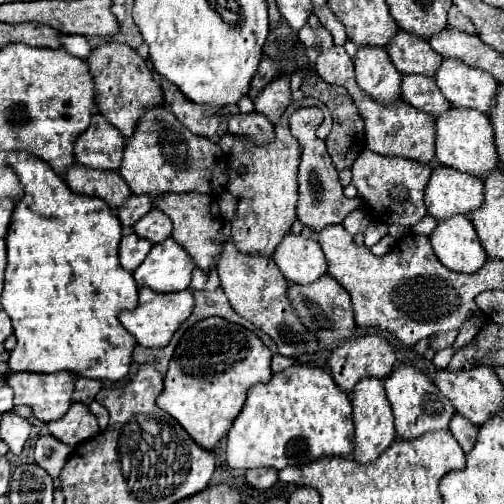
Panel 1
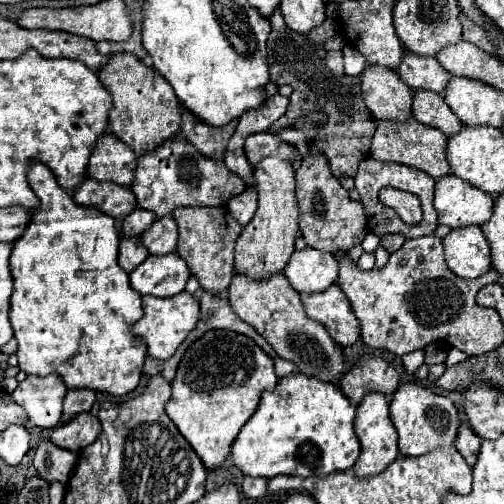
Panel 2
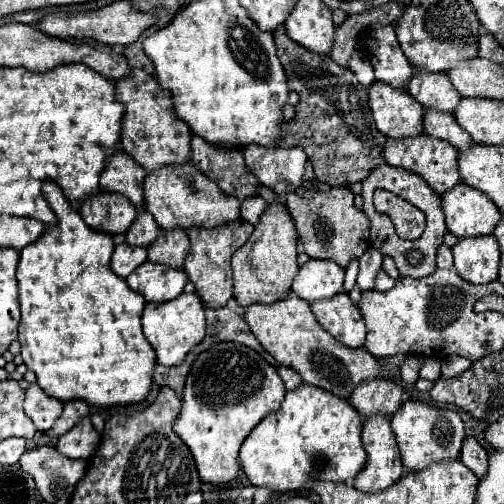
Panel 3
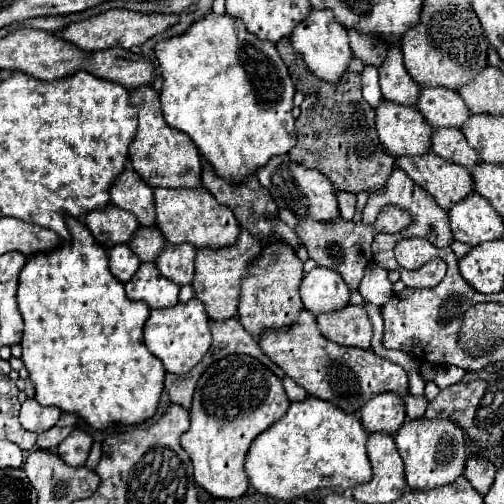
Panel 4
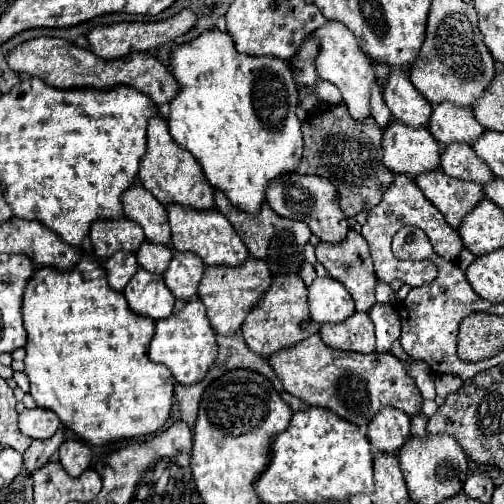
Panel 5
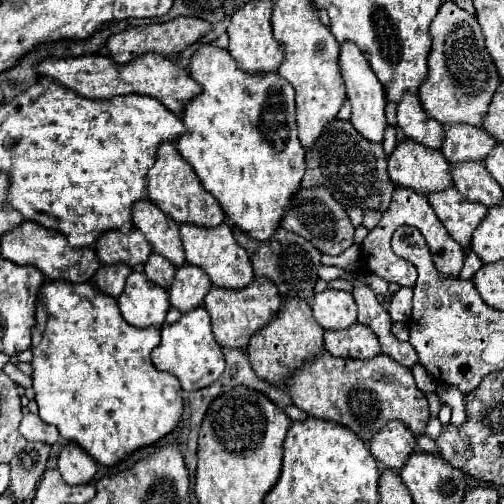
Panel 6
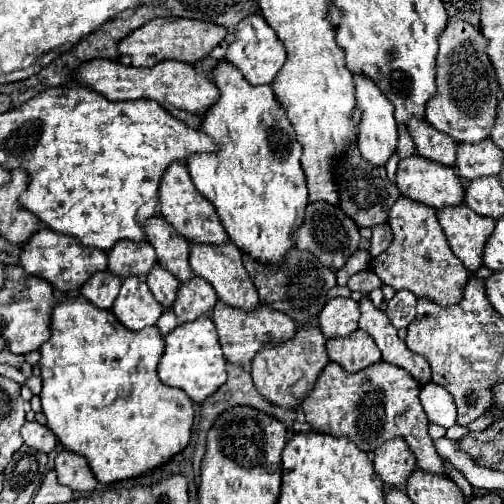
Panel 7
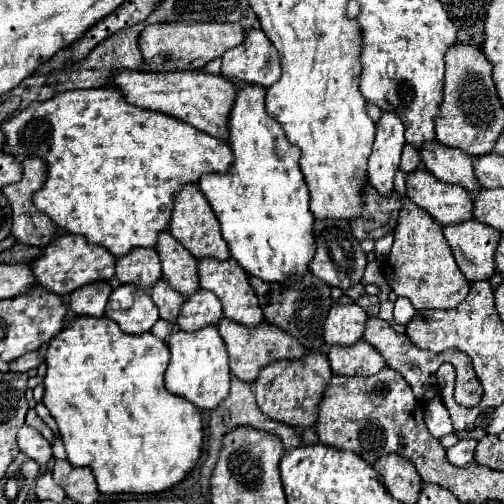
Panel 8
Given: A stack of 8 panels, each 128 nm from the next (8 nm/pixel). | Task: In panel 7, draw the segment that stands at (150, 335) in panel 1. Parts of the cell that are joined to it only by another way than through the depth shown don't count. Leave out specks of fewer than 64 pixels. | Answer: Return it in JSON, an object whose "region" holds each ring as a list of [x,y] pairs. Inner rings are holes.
{"region":[[[210,316],[184,322],[166,336],[166,350],[158,362],[158,376],[164,384],[182,388],[192,402],[204,400],[204,396],[210,396],[226,382],[226,358]]]}

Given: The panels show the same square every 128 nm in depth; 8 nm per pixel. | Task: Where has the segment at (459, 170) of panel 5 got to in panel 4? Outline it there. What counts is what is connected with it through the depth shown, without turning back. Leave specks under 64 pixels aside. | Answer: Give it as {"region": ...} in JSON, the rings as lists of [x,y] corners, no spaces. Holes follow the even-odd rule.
{"region":[[[434,128],[432,152],[468,168],[472,168],[478,162],[476,150],[468,146],[464,134],[458,128]]]}

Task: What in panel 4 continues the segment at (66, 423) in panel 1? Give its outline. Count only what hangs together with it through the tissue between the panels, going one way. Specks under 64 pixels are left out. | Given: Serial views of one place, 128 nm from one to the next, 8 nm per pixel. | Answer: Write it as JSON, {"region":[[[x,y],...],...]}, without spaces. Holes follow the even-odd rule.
{"region":[[[76,428],[58,446],[58,456],[70,466],[82,466],[90,454],[90,448],[92,448],[92,434],[82,428]]]}

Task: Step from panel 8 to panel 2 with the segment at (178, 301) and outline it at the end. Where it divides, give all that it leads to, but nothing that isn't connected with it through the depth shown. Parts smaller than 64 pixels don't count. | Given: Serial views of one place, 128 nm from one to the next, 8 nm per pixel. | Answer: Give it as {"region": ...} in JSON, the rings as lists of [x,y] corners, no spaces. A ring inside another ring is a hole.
{"region":[[[136,208],[124,218],[122,232],[124,232],[124,236],[140,236],[140,232],[144,232],[144,228],[148,228],[148,224],[152,224],[152,220],[156,220],[154,212]]]}

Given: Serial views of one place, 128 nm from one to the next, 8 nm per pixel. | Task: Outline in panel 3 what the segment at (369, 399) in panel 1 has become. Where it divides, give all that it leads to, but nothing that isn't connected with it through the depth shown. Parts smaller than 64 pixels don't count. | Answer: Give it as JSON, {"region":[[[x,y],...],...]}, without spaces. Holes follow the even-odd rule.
{"region":[[[376,412],[364,420],[362,444],[366,448],[366,466],[354,478],[354,486],[362,492],[378,492],[388,488],[404,474],[398,442],[390,430],[390,418]]]}

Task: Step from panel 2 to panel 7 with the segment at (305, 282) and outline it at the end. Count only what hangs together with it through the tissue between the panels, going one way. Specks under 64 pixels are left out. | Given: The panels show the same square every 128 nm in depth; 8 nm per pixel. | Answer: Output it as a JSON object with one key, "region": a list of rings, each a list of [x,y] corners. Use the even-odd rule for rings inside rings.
{"region":[[[332,298],[320,312],[320,330],[326,338],[342,338],[358,328],[358,302],[352,298]]]}

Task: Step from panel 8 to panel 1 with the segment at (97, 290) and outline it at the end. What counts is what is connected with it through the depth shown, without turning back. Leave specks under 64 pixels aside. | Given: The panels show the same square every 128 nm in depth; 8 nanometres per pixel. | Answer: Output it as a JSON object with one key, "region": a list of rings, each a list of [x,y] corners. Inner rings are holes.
{"region":[[[136,234],[124,236],[122,242],[120,242],[120,252],[118,252],[122,268],[128,270],[128,272],[134,272],[144,262],[150,248],[152,248],[150,240],[144,240],[144,238],[136,236]]]}

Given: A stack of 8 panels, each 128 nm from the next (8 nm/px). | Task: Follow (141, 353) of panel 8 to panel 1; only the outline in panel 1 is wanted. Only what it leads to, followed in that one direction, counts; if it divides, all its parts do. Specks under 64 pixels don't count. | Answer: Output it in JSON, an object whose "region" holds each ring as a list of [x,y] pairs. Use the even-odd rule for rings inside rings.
{"region":[[[24,150],[18,152],[10,152],[8,154],[8,166],[14,170],[14,174],[18,176],[24,194],[18,198],[14,212],[12,212],[12,224],[8,228],[8,236],[6,236],[6,248],[8,248],[8,264],[6,264],[6,282],[4,282],[4,292],[2,292],[2,308],[4,312],[10,316],[12,324],[14,324],[14,336],[18,340],[16,348],[10,352],[10,360],[8,360],[8,368],[10,372],[16,370],[28,370],[28,372],[58,372],[58,370],[72,370],[78,376],[86,376],[86,378],[96,378],[96,380],[122,380],[128,374],[130,362],[132,362],[132,348],[136,344],[136,340],[126,332],[126,328],[118,322],[118,314],[120,310],[128,310],[128,308],[136,308],[138,304],[138,286],[134,282],[134,276],[120,268],[118,262],[118,244],[122,238],[122,224],[116,218],[114,210],[104,204],[104,200],[100,200],[98,196],[80,196],[76,192],[72,192],[68,188],[68,184],[64,184],[62,176],[56,174],[52,170],[52,166],[48,166],[44,160],[40,160],[34,154],[28,154]]]}

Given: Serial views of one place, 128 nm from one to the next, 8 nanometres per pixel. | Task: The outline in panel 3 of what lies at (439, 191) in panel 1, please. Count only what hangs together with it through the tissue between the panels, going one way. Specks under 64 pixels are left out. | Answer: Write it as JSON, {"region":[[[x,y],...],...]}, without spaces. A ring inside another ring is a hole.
{"region":[[[464,182],[442,194],[442,212],[448,230],[458,238],[492,234],[502,218],[498,206],[484,192]]]}

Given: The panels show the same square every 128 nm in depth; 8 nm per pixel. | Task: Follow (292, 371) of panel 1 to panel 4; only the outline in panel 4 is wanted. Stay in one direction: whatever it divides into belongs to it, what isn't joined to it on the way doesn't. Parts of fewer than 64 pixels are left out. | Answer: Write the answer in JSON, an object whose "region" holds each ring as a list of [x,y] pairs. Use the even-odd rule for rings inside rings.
{"region":[[[308,396],[302,402],[290,402],[288,412],[278,422],[274,422],[268,430],[264,430],[254,438],[246,454],[244,466],[254,490],[278,500],[294,500],[310,490],[328,488],[328,486],[340,488],[340,492],[344,492],[372,478],[370,460],[366,456],[366,440],[368,440],[368,432],[364,432],[364,426],[356,418],[356,414],[348,414],[336,408],[328,400]]]}

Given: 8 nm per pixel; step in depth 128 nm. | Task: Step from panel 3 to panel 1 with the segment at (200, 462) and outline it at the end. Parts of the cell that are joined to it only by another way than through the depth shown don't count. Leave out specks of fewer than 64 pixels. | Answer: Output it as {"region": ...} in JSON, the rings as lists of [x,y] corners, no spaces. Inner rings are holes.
{"region":[[[212,316],[190,326],[178,342],[164,374],[164,390],[158,396],[158,406],[174,416],[180,426],[206,450],[214,450],[218,440],[228,432],[246,400],[246,390],[258,382],[272,378],[272,352],[250,330]]]}

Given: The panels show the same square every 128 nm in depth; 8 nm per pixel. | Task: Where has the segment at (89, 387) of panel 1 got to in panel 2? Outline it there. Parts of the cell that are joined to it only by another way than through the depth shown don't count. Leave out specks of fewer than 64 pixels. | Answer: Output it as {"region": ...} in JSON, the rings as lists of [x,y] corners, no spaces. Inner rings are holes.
{"region":[[[74,388],[68,390],[66,400],[64,400],[64,414],[62,414],[62,422],[68,422],[72,416],[80,414],[80,412],[88,412],[92,408],[96,400],[96,392],[88,390],[88,388]]]}

